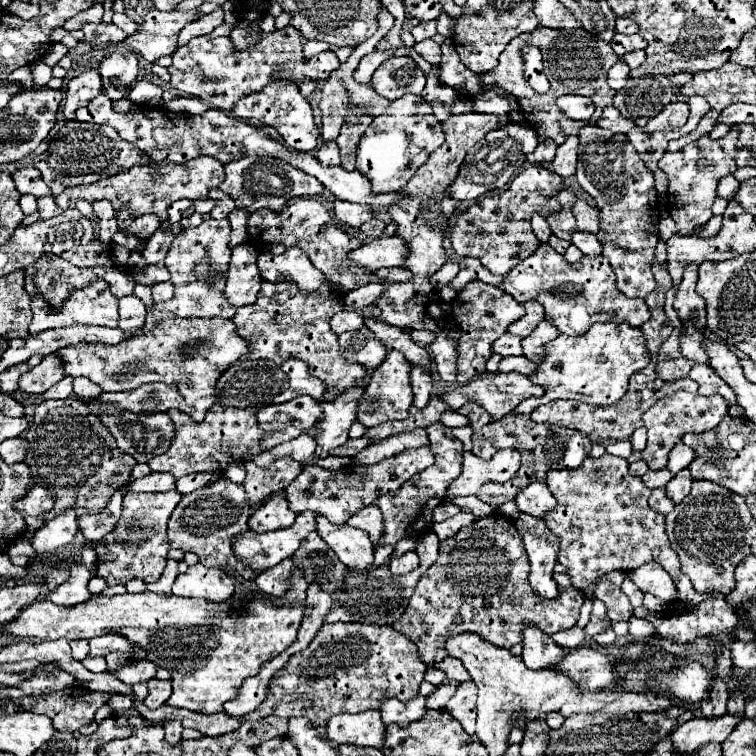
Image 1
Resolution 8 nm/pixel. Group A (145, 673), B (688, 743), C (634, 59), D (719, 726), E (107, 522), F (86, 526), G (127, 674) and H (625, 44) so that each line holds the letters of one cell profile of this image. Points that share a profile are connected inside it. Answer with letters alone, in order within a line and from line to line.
A G
B D
C
E F
H

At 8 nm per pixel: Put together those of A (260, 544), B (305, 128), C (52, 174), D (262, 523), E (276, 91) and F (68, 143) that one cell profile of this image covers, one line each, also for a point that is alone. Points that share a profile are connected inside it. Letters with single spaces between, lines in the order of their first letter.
A
B E
C F
D

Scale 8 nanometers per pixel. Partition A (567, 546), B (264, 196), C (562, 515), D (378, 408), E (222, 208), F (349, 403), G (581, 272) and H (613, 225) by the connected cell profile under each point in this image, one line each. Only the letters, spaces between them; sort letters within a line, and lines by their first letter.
A C
B
D
E
F
G
H

